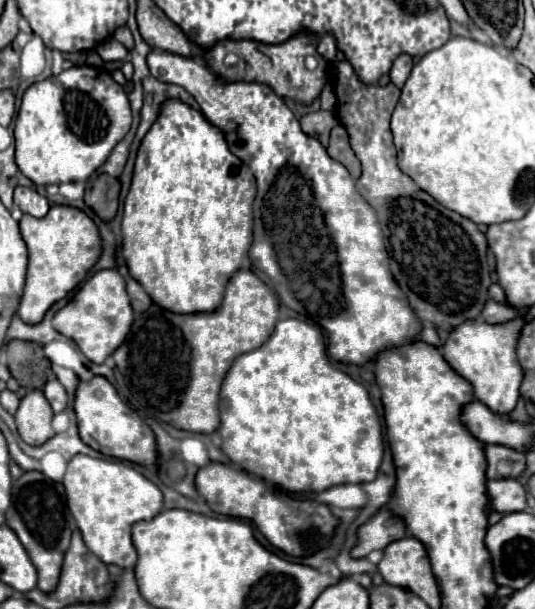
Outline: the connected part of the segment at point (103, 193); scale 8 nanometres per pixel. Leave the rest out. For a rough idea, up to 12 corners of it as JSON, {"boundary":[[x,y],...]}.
{"boundary":[[92,178],[84,202],[102,218],[118,210],[120,182]]}

